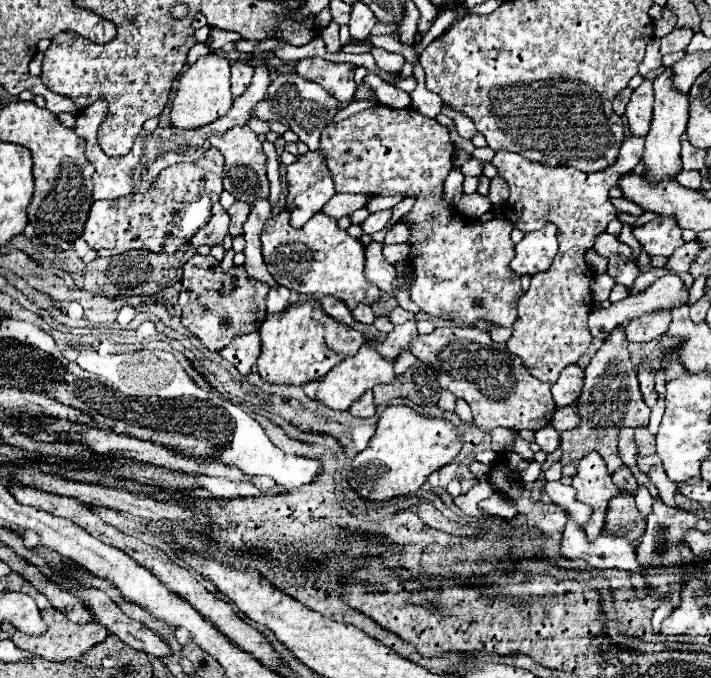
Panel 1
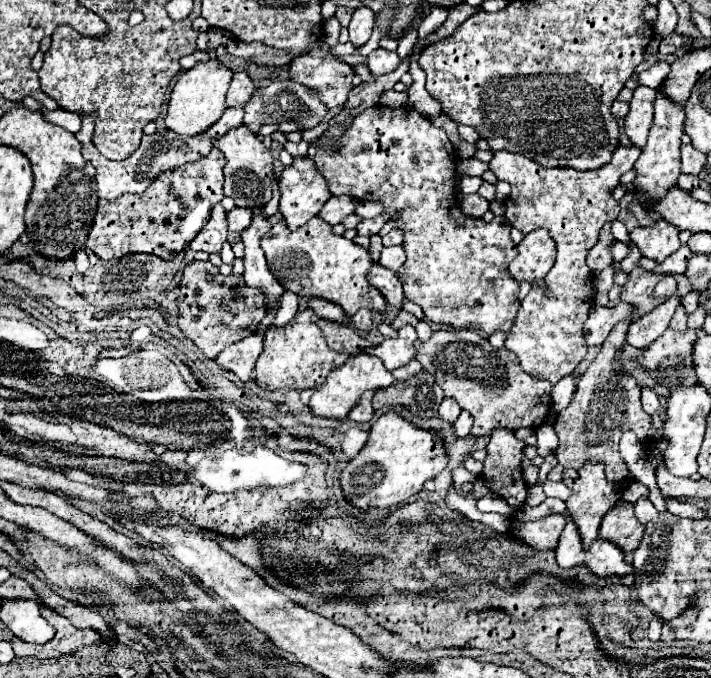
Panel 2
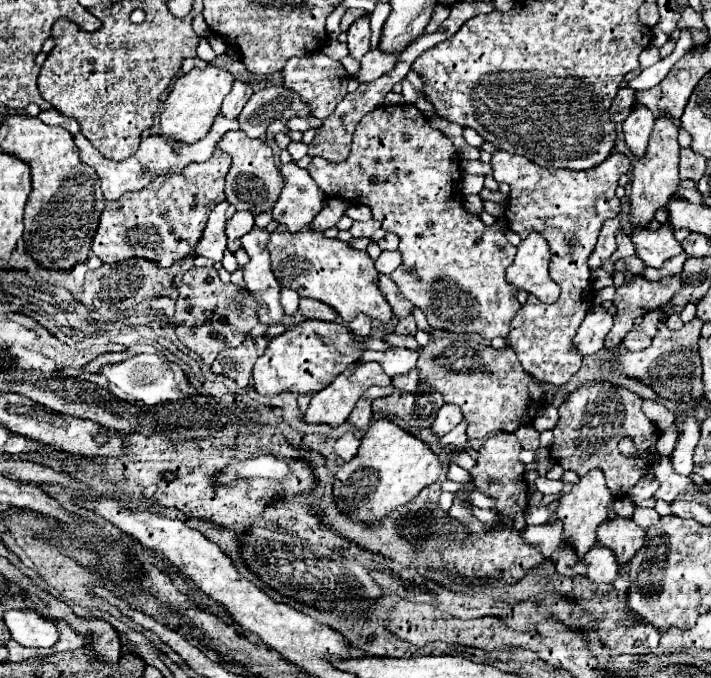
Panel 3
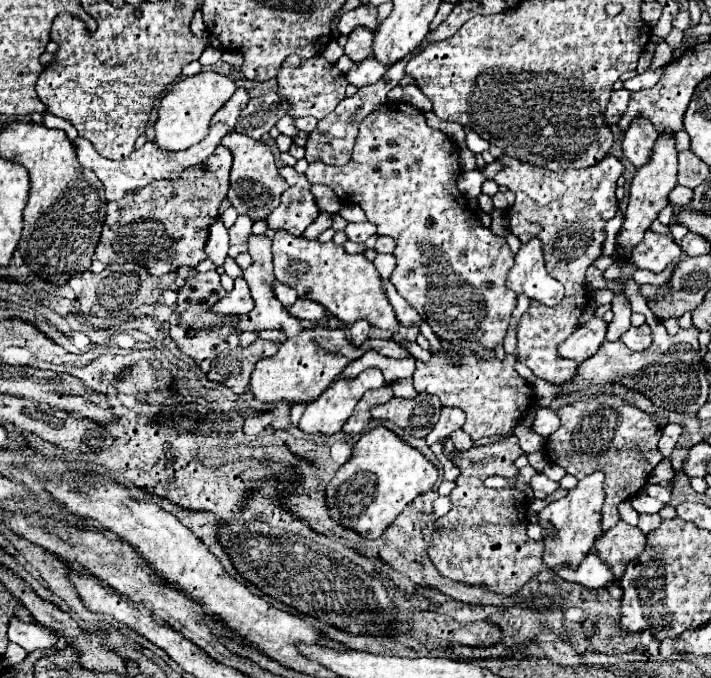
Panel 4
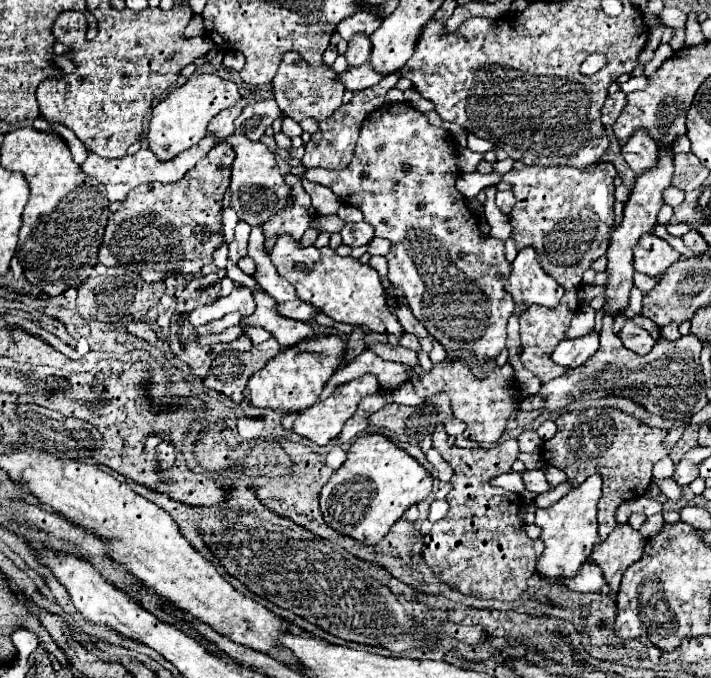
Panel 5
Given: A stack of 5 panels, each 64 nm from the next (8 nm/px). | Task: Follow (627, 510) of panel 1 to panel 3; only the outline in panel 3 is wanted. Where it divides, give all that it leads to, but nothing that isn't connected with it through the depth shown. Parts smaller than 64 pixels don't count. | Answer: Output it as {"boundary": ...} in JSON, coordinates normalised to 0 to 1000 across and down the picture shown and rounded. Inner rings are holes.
{"boundary":[[[869,758],[841,776],[841,802],[858,808],[866,817],[872,835],[900,811],[906,794],[909,785],[892,773],[889,764],[875,764]]]}

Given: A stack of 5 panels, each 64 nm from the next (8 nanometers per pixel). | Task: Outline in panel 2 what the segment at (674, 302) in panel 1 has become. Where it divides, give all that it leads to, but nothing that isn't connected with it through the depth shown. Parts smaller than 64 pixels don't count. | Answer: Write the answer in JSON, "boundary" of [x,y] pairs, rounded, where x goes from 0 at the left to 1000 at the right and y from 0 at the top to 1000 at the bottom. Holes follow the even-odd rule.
{"boundary":[[[934,407],[934,410],[923,419],[923,425],[920,425],[920,434],[917,434],[917,437],[920,437],[920,440],[940,442],[940,440],[945,440],[945,437],[954,437],[951,425],[954,425],[954,419],[951,419],[948,407]],[[869,445],[866,451],[833,451],[833,460],[821,478],[821,493],[824,493],[824,507],[827,510],[844,510],[855,490],[864,484],[866,475],[886,469],[895,460],[892,448],[883,445]]]}

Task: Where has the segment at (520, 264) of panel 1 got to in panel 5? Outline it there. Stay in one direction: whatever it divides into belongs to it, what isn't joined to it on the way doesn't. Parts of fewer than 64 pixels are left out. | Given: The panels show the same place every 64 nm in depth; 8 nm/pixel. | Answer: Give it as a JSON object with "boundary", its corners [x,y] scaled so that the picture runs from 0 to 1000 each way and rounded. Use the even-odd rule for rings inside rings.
{"boundary":[[[734,366],[720,386],[720,404],[712,416],[712,428],[720,434],[723,445],[759,448],[759,451],[782,451],[793,437],[793,425],[771,407],[759,386],[751,366]]]}

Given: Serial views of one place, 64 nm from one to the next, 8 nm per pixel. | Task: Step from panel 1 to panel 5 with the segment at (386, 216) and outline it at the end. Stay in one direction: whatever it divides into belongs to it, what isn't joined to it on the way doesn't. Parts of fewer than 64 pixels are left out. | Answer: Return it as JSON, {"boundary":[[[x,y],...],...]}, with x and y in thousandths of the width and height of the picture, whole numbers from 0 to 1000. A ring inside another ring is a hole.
{"boundary":[[[504,327],[504,330],[484,330],[481,336],[481,354],[484,360],[501,366],[501,363],[509,363],[509,360],[518,360],[523,351],[526,351],[526,339],[520,330],[515,327]]]}

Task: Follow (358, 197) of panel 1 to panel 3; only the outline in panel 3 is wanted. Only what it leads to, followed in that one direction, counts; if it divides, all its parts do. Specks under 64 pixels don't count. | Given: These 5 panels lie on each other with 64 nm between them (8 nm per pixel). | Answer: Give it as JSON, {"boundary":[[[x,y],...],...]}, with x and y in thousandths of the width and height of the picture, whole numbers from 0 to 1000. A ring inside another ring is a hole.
{"boundary":[[[464,292],[461,301],[450,310],[450,316],[442,322],[439,333],[444,339],[459,339],[473,333],[473,327],[487,316],[487,307],[489,307],[489,298],[484,292]]]}

